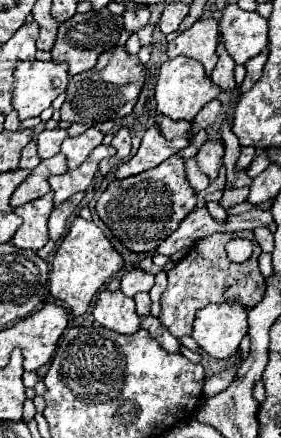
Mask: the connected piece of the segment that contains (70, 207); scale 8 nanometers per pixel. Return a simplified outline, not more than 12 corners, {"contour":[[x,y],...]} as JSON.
{"contour":[[84,194],[68,198],[50,214],[50,238],[58,242]]}

